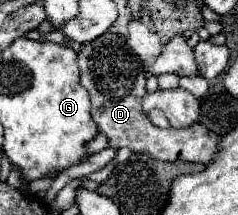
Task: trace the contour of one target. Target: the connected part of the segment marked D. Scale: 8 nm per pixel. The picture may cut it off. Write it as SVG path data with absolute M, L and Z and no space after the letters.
M107 31L95 41L81 45L77 55L81 69L81 85L89 91L91 97L91 117L97 123L99 133L107 135L109 147L121 149L127 147L133 153L145 153L159 161L195 161L209 163L217 147L219 135L195 123L183 129L159 129L141 109L141 99L145 95L145 69L141 59L131 51L125 37Z

